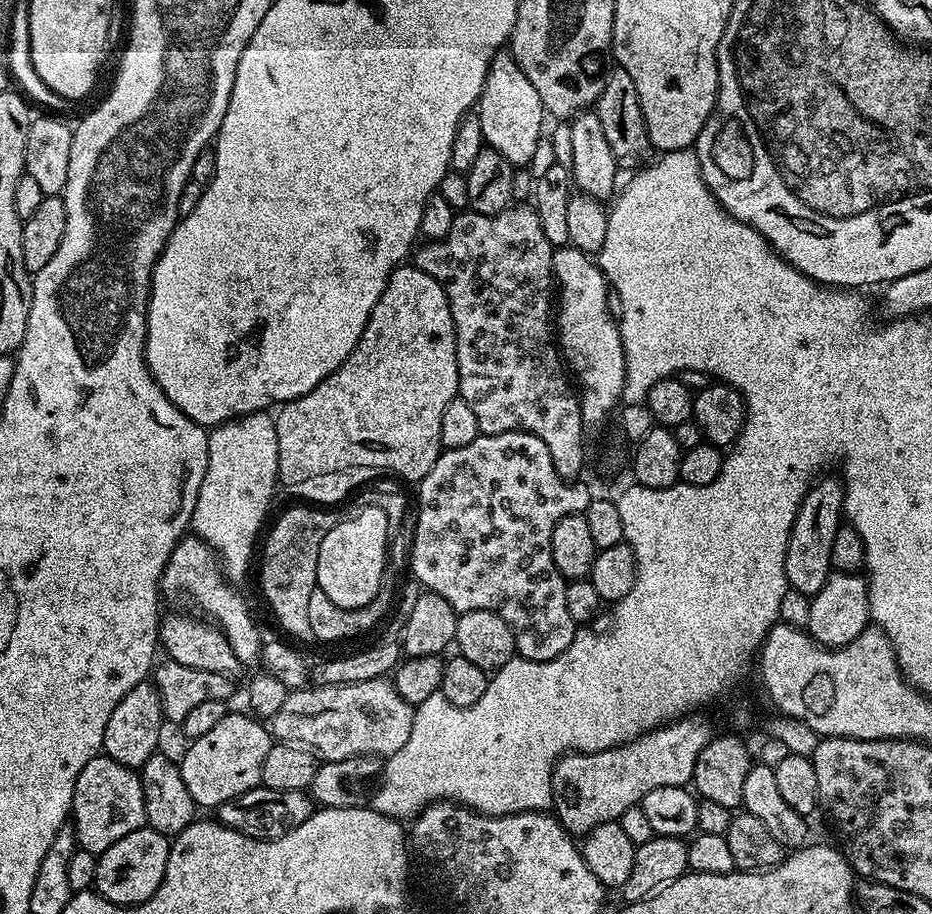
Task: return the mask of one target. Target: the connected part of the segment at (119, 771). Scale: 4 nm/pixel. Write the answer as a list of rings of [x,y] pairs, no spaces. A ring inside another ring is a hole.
[[[103,754],[96,756],[86,766],[82,766],[82,774],[78,774],[78,782],[74,786],[70,824],[76,834],[76,843],[87,852],[102,853],[118,838],[126,838],[134,830],[145,827],[144,795],[140,785],[139,775],[133,769],[126,767],[122,762]]]

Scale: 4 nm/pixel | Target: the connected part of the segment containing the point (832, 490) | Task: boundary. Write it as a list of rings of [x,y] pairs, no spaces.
[[[820,478],[808,489],[808,493],[801,499],[800,509],[794,518],[792,529],[790,530],[790,542],[786,546],[784,577],[788,580],[788,588],[798,590],[811,598],[818,594],[818,590],[822,590],[822,586],[826,586],[828,577],[833,571],[830,546],[834,546],[834,534],[838,534],[840,529],[843,511],[844,486],[839,479],[823,480],[823,478]]]

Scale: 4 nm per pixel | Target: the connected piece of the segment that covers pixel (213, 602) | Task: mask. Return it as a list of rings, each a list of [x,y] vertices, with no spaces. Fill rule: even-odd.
[[[186,534],[174,546],[160,579],[160,595],[173,604],[176,610],[196,610],[201,608],[203,615],[223,632],[241,665],[260,664],[262,635],[248,604],[235,592],[237,590],[224,575],[224,569],[217,559],[217,552],[195,534]]]

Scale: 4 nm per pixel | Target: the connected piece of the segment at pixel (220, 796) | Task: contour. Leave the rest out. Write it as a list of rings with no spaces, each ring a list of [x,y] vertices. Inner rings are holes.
[[[236,710],[229,711],[228,716],[207,734],[202,734],[202,738],[191,741],[184,757],[179,757],[182,782],[186,782],[190,798],[194,798],[201,809],[215,810],[230,798],[238,798],[260,784],[262,762],[266,762],[266,754],[272,749],[274,740],[259,719],[248,716]]]

